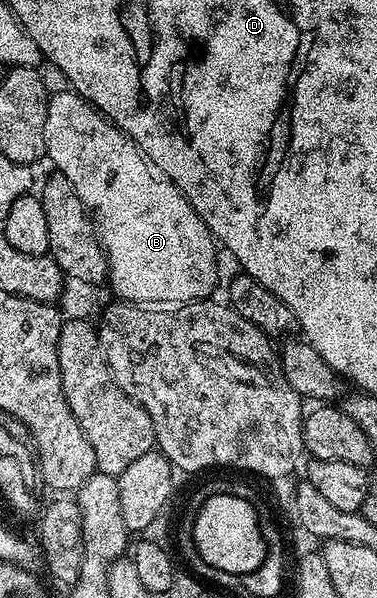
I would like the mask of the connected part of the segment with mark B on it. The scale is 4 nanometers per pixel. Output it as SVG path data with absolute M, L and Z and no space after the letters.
M65 90L65 92L54 92L49 95L48 109L46 110L46 156L49 161L52 159L53 165L51 167L55 171L70 178L78 198L90 213L96 235L99 236L100 244L108 259L107 283L112 284L112 292L116 295L113 297L137 306L183 306L209 299L213 295L212 291L216 288L216 248L218 249L218 244L212 231L206 226L206 222L202 222L202 218L194 210L192 203L184 197L179 188L171 180L158 174L156 169L148 163L147 156L140 151L139 146L117 124L113 124L104 113L92 108L88 101L83 96L79 96L77 92Z

